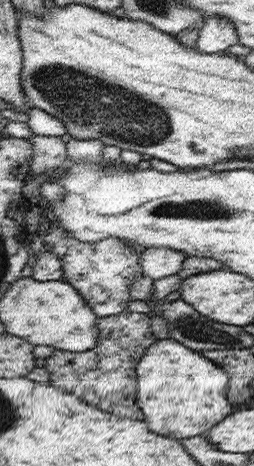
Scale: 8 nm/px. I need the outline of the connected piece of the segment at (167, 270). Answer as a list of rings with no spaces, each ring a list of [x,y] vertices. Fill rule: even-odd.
[[[168,247],[146,249],[139,256],[143,275],[153,281],[177,274],[184,261],[184,255],[180,251],[170,251]]]

